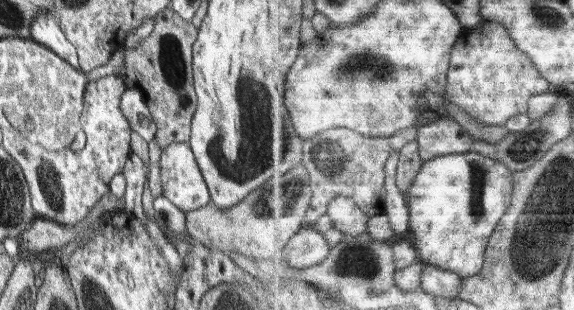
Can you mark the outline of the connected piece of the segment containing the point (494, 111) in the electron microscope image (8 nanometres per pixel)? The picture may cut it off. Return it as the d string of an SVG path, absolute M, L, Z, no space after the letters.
M488 19L476 29L466 29L461 35L453 53L449 79L449 99L486 125L506 126L510 119L531 112L530 101L534 96L557 90L555 84L546 79L544 73L538 68L534 58L519 46L510 28L502 22Z

